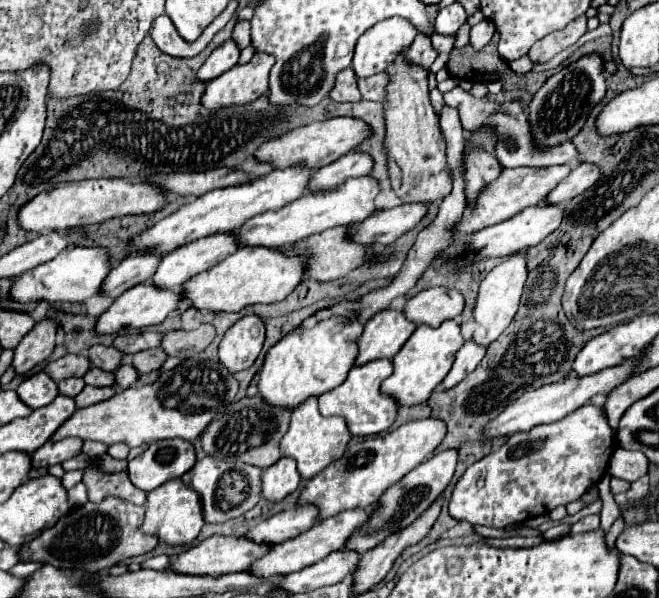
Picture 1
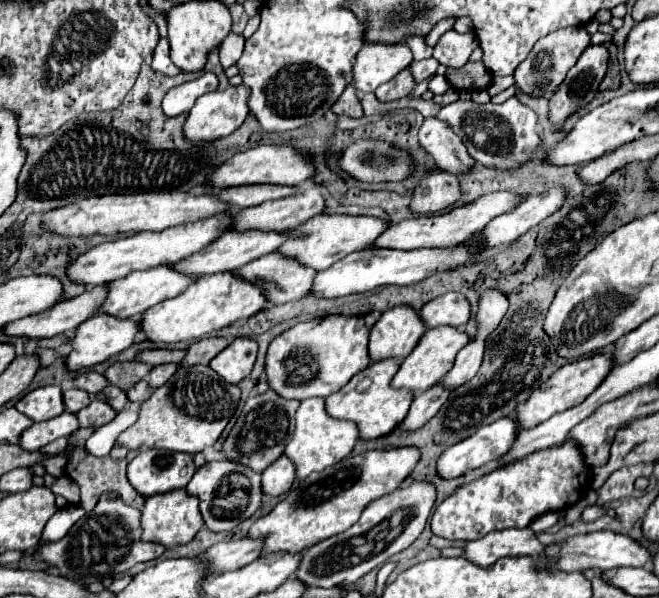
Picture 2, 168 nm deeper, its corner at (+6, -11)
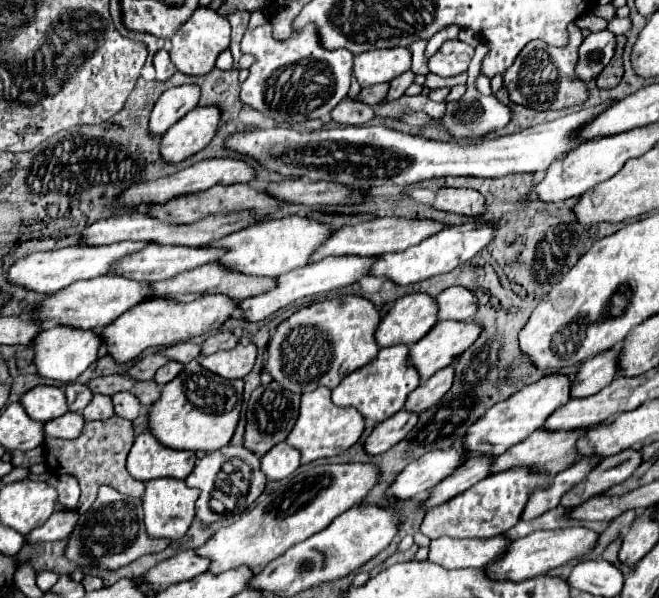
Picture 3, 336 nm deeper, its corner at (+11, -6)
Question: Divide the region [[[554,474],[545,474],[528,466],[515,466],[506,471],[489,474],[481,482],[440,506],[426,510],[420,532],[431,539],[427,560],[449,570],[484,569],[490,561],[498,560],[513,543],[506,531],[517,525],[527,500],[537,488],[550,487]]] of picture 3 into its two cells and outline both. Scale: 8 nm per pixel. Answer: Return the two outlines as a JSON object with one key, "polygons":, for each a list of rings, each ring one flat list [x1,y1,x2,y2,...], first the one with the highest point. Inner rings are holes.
{"polygons":[[[515,466,506,471,489,474,481,482,460,495,445,501,440,506,426,510,420,525,420,532,429,539,450,537,452,539,487,539,506,534,521,520,527,500,537,488,550,487,554,474,545,474,528,466]],[[506,534,487,539,452,539,444,536,431,541,427,560,449,570,484,569,490,561,498,560,510,543,513,540]]]}

